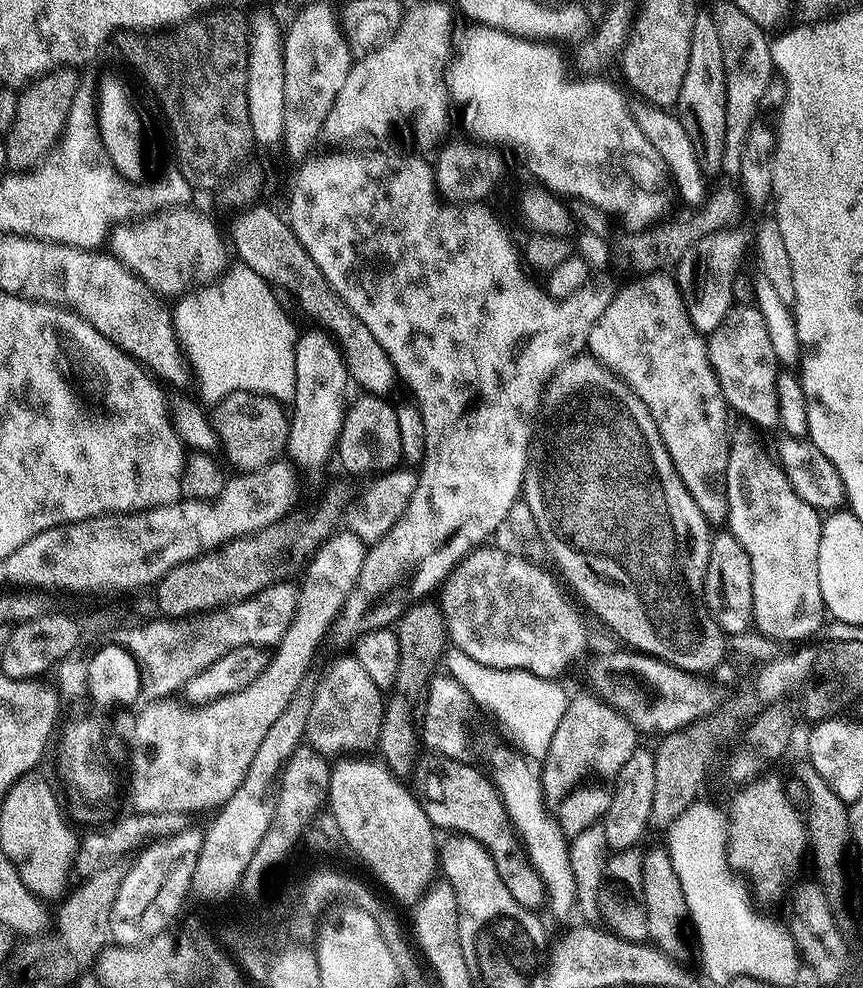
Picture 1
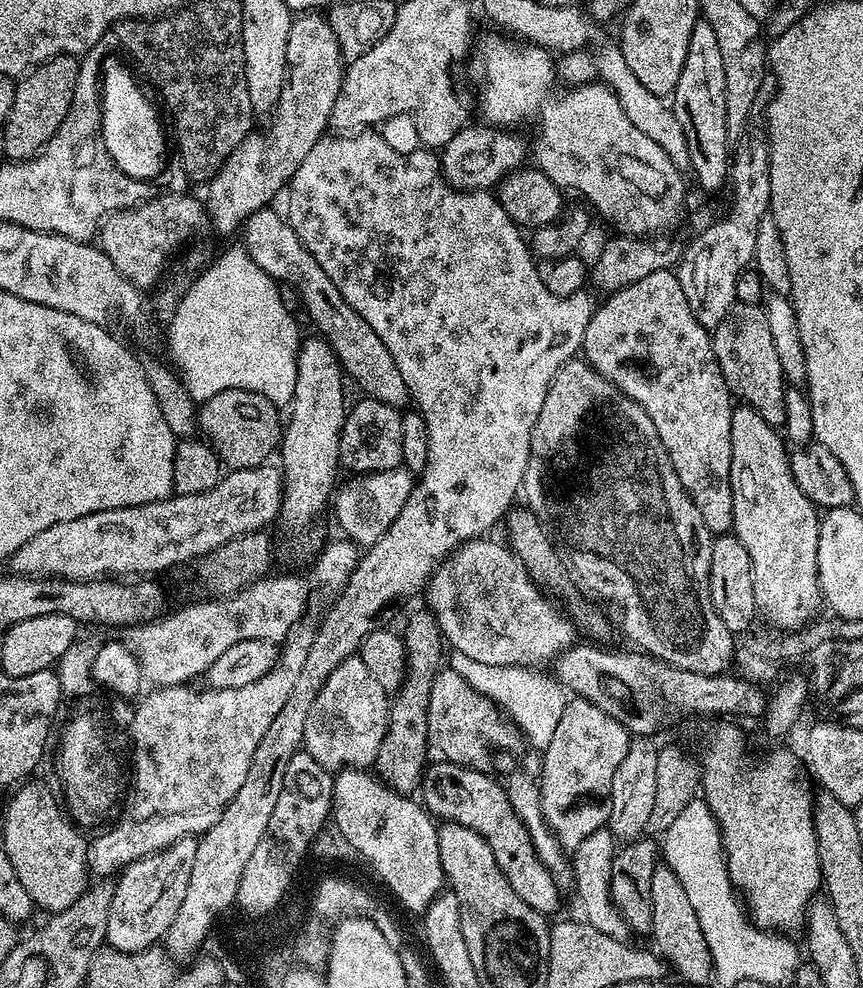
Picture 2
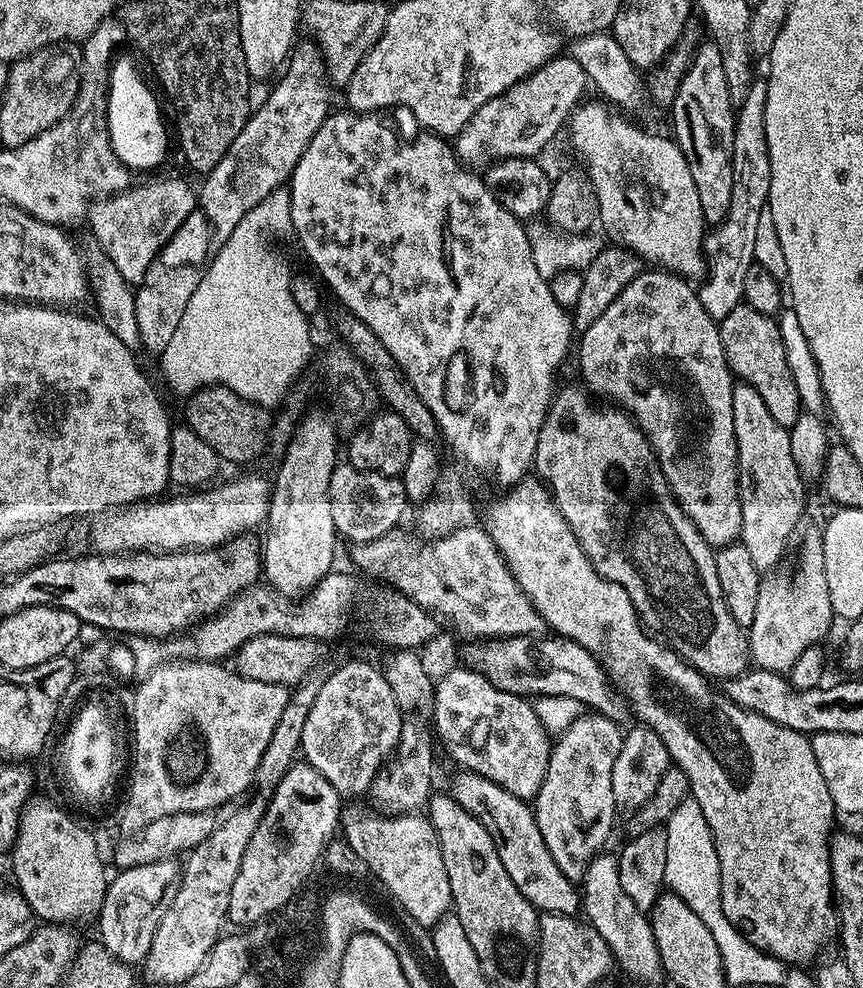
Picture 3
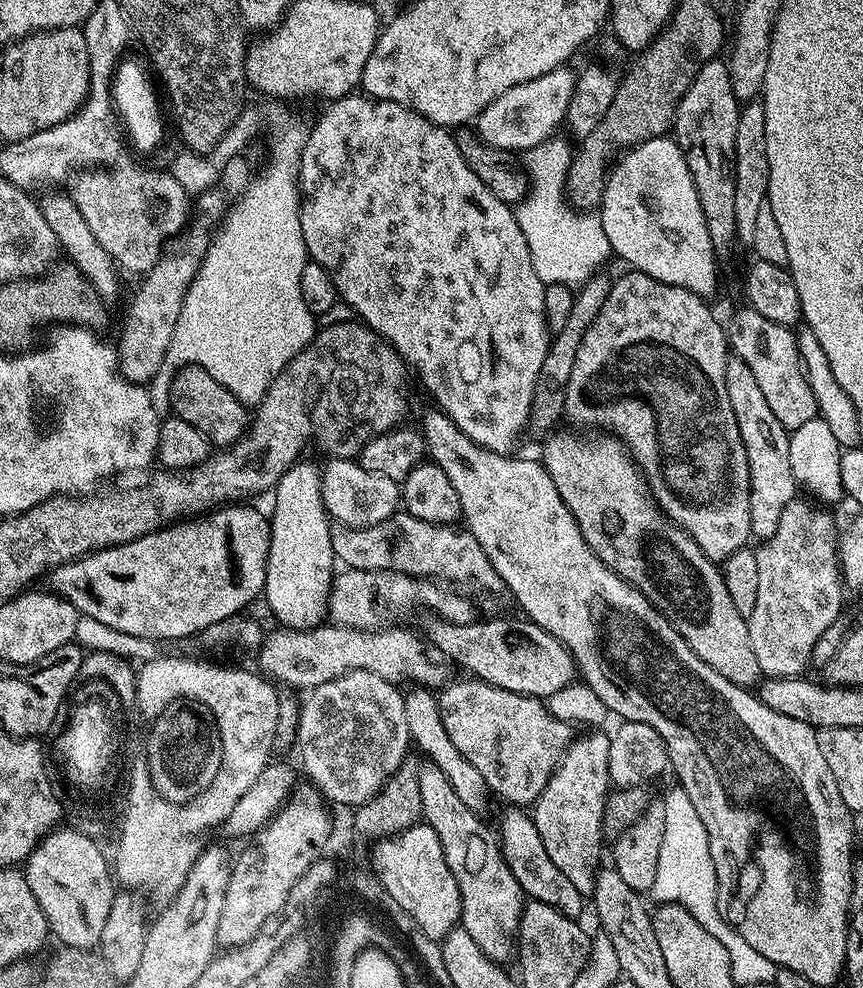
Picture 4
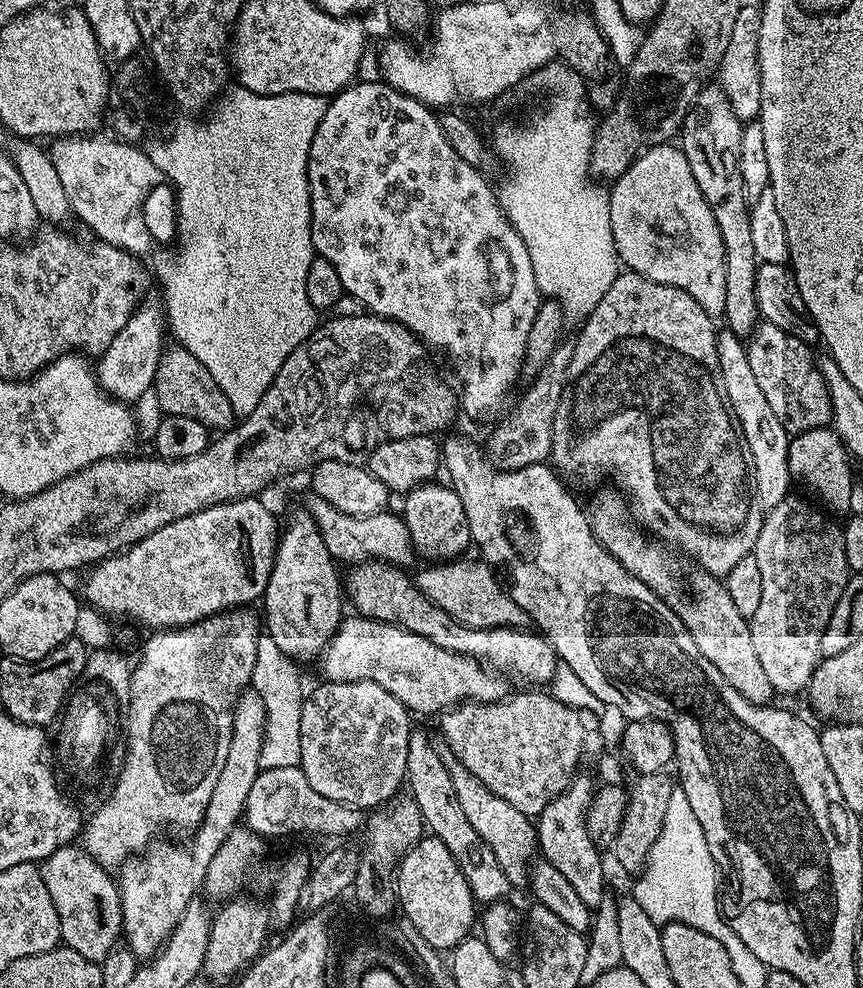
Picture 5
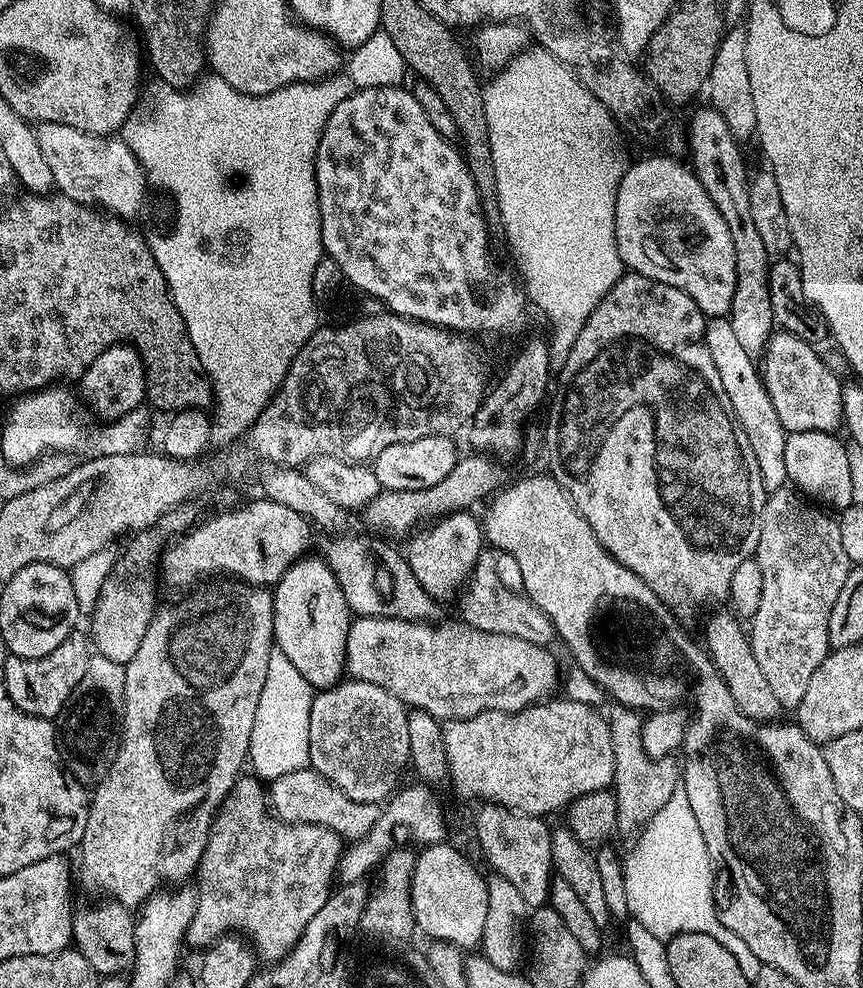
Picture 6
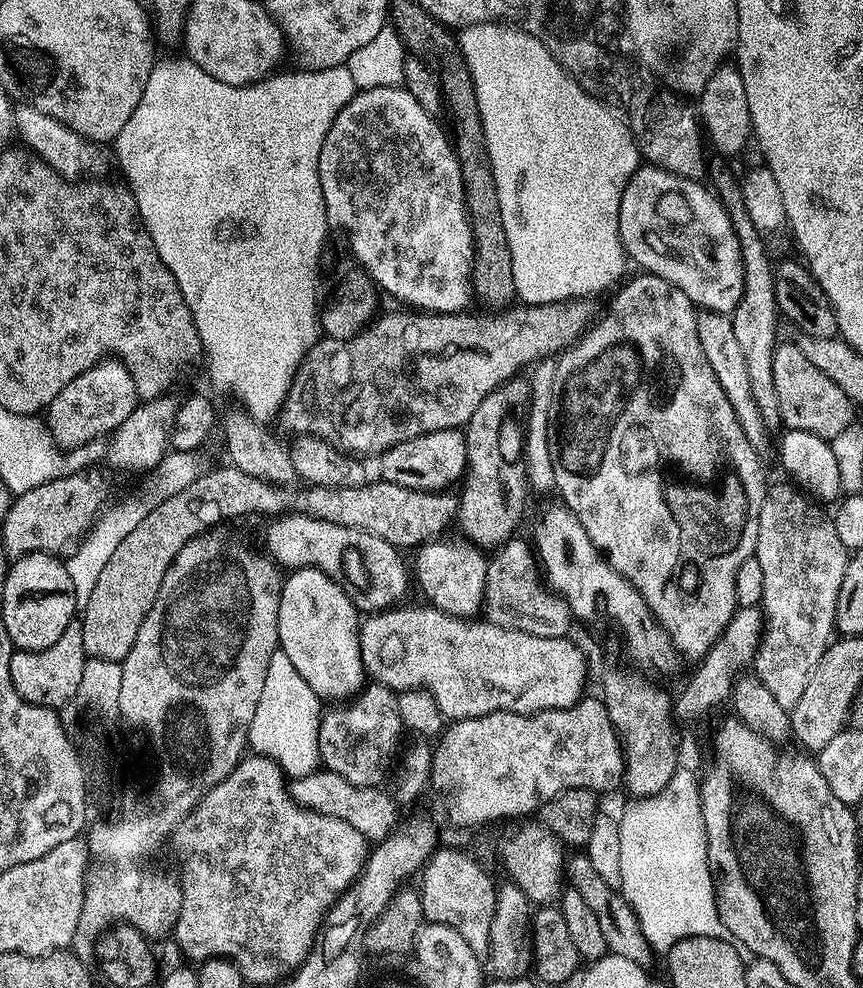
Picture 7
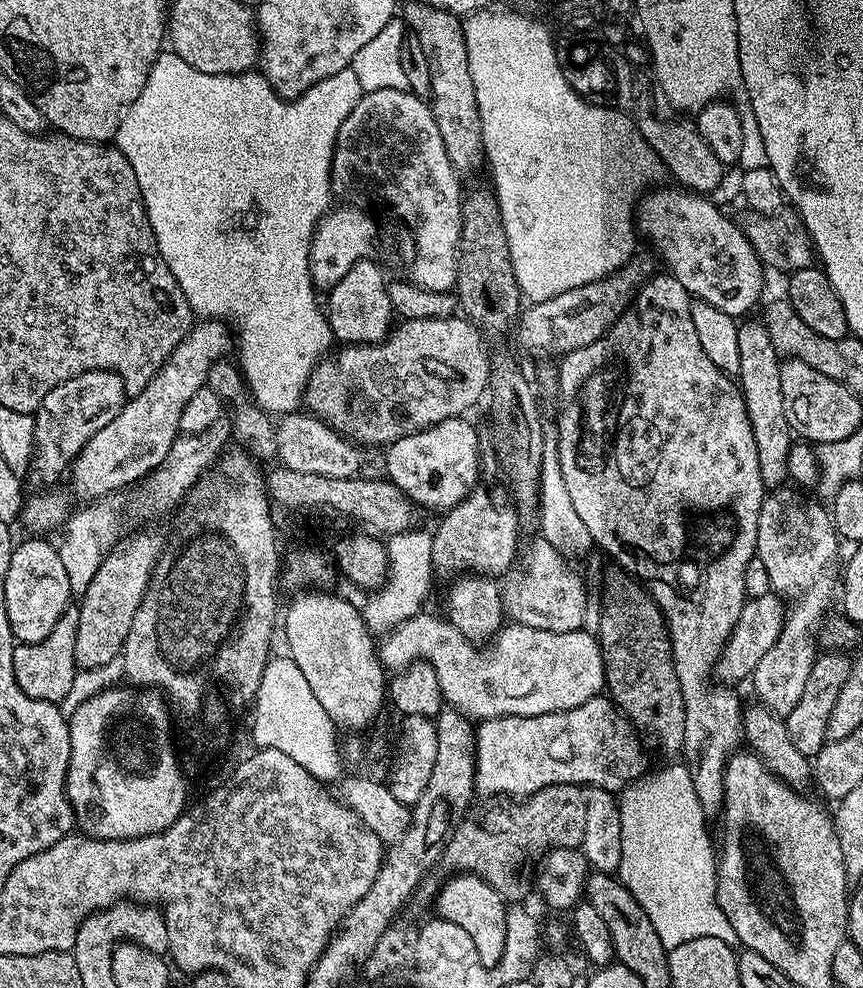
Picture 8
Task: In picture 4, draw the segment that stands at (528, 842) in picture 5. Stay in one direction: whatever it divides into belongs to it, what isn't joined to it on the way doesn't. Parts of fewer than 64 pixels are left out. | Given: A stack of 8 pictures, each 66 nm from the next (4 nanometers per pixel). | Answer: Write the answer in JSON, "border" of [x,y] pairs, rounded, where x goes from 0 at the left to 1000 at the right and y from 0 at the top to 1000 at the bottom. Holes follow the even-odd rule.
{"border":[[[477,694],[474,697],[468,700],[468,714],[470,715],[470,735],[476,752],[481,756],[483,753],[496,764],[492,766],[508,775],[508,779],[512,779],[517,787],[521,787],[521,796],[526,796],[531,808],[535,808],[535,812],[540,812],[545,820],[554,824],[560,823],[560,818],[565,814],[568,799],[559,787],[559,783],[554,783],[552,776],[545,775],[545,771],[540,771],[535,763],[531,763],[531,755],[521,751],[521,743],[517,743],[517,735],[512,735],[512,723],[506,701],[496,694]]]}

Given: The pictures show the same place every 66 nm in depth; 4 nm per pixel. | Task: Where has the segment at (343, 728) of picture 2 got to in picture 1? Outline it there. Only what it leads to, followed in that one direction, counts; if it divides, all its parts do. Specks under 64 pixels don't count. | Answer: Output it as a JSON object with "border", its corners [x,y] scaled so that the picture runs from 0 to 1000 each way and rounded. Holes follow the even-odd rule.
{"border":[[[411,663],[392,665],[377,678],[375,685],[367,690],[362,700],[356,752],[381,767],[389,767],[409,759],[430,758],[440,746],[446,712],[446,701],[436,695],[429,682],[419,678],[419,670],[415,670]]]}

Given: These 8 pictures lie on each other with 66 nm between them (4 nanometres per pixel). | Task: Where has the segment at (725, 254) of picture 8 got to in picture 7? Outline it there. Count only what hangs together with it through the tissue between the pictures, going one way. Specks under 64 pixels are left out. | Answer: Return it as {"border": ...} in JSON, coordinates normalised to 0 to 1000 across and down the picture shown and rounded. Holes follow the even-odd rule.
{"border":[[[744,168],[728,182],[716,213],[718,244],[727,262],[752,279],[772,281],[776,289],[786,289],[808,313],[846,318],[855,310],[862,293],[860,253],[851,237],[844,214],[824,189],[811,182],[797,182],[757,168]]]}

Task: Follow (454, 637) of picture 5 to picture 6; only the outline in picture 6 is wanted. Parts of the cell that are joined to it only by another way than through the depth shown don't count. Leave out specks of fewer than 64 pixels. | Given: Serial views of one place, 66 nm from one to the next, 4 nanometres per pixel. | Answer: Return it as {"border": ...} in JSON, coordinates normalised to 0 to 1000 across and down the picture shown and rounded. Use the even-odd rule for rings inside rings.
{"border":[[[394,540],[377,553],[375,559],[373,559],[373,566],[382,573],[382,577],[388,581],[392,593],[396,593],[396,601],[401,605],[403,614],[408,616],[413,623],[437,623],[438,626],[461,626],[462,628],[489,628],[492,630],[505,630],[511,627],[510,615],[512,615],[511,608],[504,607],[498,601],[494,601],[494,597],[489,597],[489,589],[484,589],[484,585],[480,585],[480,577],[475,577],[469,560],[463,559],[459,555],[453,555],[446,546],[431,545],[436,547],[429,547],[424,543],[403,543],[404,540]]]}

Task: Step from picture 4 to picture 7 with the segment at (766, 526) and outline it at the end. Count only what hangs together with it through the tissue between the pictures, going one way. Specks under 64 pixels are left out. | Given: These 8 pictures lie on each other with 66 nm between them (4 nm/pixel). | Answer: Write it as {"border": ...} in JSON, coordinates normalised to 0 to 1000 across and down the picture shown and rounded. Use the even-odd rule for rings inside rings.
{"border":[[[811,314],[808,315],[806,325],[813,358],[818,358],[818,366],[823,366],[827,373],[827,383],[832,383],[832,391],[841,395],[841,403],[846,403],[846,411],[851,411],[851,419],[860,431],[860,439],[864,439],[864,447],[869,447],[869,451],[874,451],[876,457],[889,459],[892,435],[886,431],[883,419],[878,415],[878,407],[874,407],[874,399],[869,396],[869,383],[851,339],[847,319]]]}

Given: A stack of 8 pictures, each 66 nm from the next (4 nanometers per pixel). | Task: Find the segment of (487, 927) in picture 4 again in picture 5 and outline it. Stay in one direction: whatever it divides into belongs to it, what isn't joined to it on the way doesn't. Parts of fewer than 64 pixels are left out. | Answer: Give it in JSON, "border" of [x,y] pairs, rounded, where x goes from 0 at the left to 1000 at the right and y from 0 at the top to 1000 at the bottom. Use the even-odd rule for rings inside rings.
{"border":[[[486,735],[479,736],[470,755],[470,798],[484,812],[484,820],[489,820],[495,841],[506,846],[517,860],[526,864],[550,911],[564,917],[575,911],[585,910],[590,906],[587,903],[591,903],[586,885],[582,885],[582,877],[577,877],[572,860],[568,860],[554,840],[540,832],[540,824],[531,813],[531,804],[526,804],[524,784],[521,779],[517,779],[517,771],[512,771],[510,757]]]}

